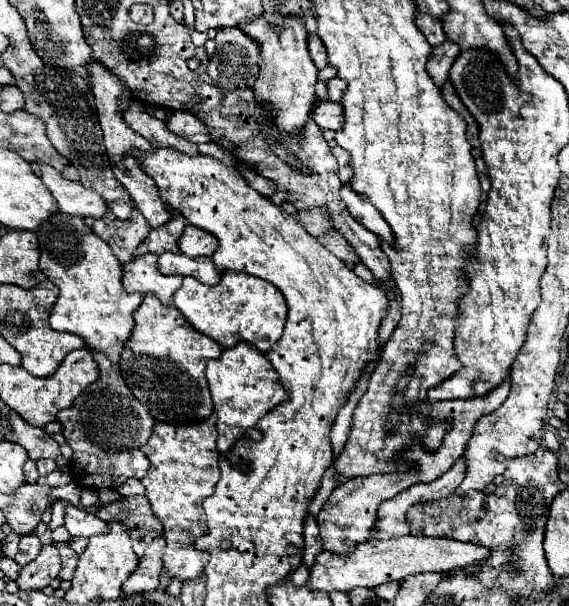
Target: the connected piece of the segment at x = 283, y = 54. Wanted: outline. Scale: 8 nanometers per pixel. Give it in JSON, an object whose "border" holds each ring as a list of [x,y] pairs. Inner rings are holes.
{"border":[[[264,16],[252,20],[240,20],[238,28],[256,40],[260,46],[260,74],[254,82],[254,94],[258,104],[264,104],[274,114],[274,124],[278,130],[296,134],[300,126],[308,120],[312,102],[314,102],[314,84],[318,80],[318,68],[314,66],[308,46],[306,46],[306,28],[300,16],[288,16],[282,24],[272,24]]]}

